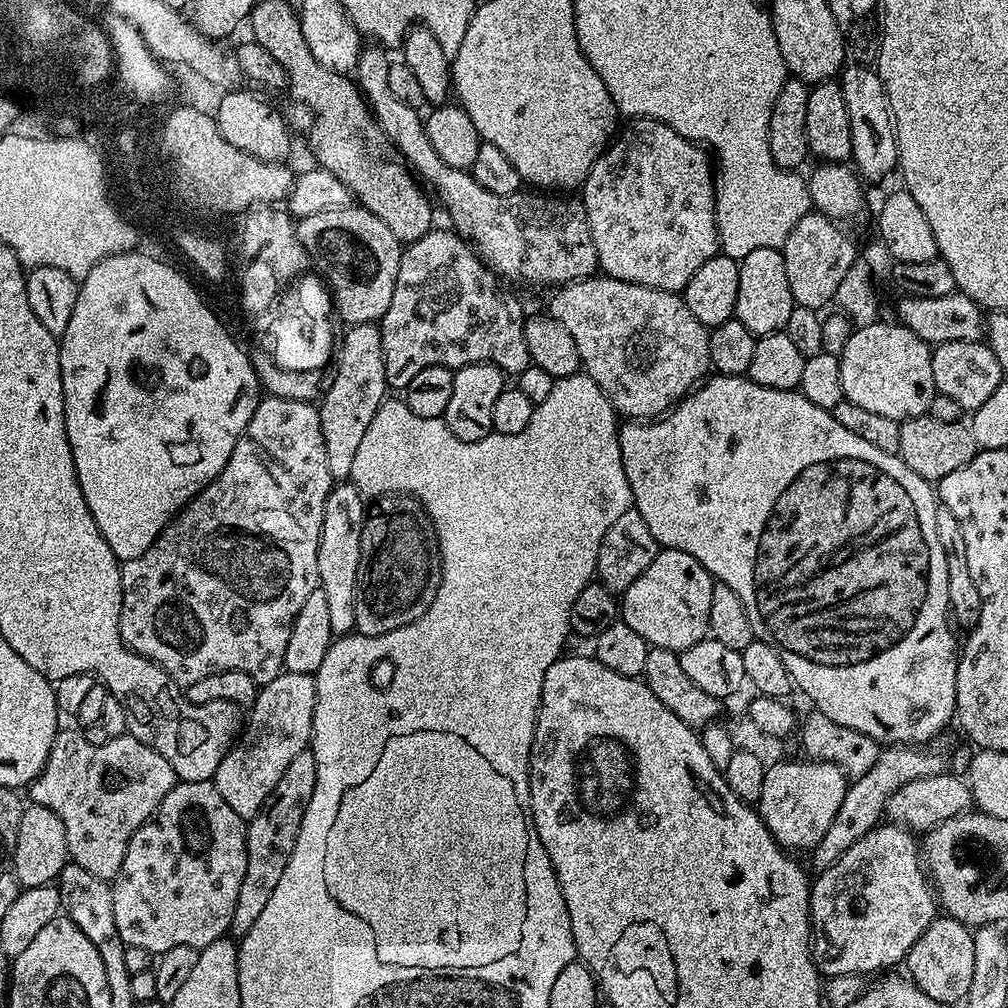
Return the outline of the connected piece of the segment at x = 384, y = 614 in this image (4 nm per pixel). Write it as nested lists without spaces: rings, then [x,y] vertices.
[[[393,494],[379,497],[373,504],[362,526],[356,583],[355,631],[361,637],[390,634],[398,626],[410,626],[414,618],[426,614],[440,585],[438,538],[420,501],[407,494]]]

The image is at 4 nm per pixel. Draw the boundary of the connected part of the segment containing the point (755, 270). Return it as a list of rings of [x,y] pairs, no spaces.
[[[779,248],[750,250],[750,254],[746,254],[746,258],[742,258],[739,262],[735,319],[740,320],[742,326],[746,326],[746,330],[753,332],[757,338],[787,329],[794,305],[790,294],[790,282],[786,282],[783,251]]]

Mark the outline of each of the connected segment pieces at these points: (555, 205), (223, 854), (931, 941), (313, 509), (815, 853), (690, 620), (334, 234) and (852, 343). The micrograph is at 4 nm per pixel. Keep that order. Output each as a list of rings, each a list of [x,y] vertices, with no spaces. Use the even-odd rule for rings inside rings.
[[[380,46],[371,47],[361,51],[354,73],[361,94],[403,163],[419,177],[429,180],[431,191],[434,194],[436,191],[448,207],[456,223],[455,231],[474,245],[480,259],[505,281],[520,279],[528,284],[563,286],[597,275],[596,247],[583,199],[567,200],[564,194],[541,194],[536,190],[490,194],[490,190],[482,190],[482,186],[474,182],[471,171],[446,166],[434,151],[430,134],[426,134],[425,117],[390,94],[389,75],[393,61],[384,53],[387,51]]]
[[[212,780],[202,782],[179,781],[162,798],[158,810],[137,830],[130,838],[126,846],[126,858],[122,858],[122,866],[118,870],[115,880],[111,881],[112,901],[114,902],[114,922],[118,925],[118,934],[122,942],[130,947],[142,947],[150,954],[159,954],[166,950],[174,950],[174,946],[190,946],[197,950],[210,946],[210,942],[221,939],[231,929],[234,910],[238,902],[238,890],[242,887],[242,878],[246,878],[246,838],[248,837],[248,826],[244,819],[234,810],[222,794],[218,794],[215,783]]]
[[[947,914],[937,915],[936,919],[922,930],[922,938],[910,946],[906,957],[907,975],[913,984],[918,985],[922,994],[942,1002],[946,1006],[959,1005],[970,990],[974,979],[974,938],[973,929],[967,924],[958,922]]]
[[[265,395],[256,405],[254,414],[242,430],[238,442],[234,446],[234,454],[230,454],[230,462],[180,513],[161,530],[160,537],[142,554],[133,560],[123,561],[120,565],[120,581],[122,582],[122,610],[120,611],[120,633],[127,648],[147,660],[153,660],[171,680],[181,686],[198,682],[202,678],[210,678],[210,674],[219,672],[245,672],[256,680],[257,685],[269,684],[285,671],[284,655],[286,642],[290,642],[290,630],[294,626],[294,618],[298,618],[298,610],[314,594],[320,584],[318,578],[318,542],[322,534],[322,518],[326,510],[326,498],[331,494],[334,481],[326,460],[326,446],[323,444],[322,422],[319,420],[320,409],[312,402],[298,402],[290,398],[278,398]]]
[[[897,744],[885,747],[874,766],[849,783],[846,798],[842,798],[842,806],[838,806],[838,814],[834,814],[834,822],[830,822],[830,830],[826,830],[822,842],[811,849],[810,856],[816,870],[823,870],[838,862],[838,858],[842,858],[842,854],[846,854],[846,850],[850,850],[850,846],[858,842],[858,838],[881,823],[890,794],[894,794],[894,790],[906,786],[906,782],[914,782],[914,778],[941,775],[945,771],[944,764],[946,768],[946,756],[944,760],[943,754],[935,752],[932,746]]]
[[[660,548],[656,553],[654,562],[642,570],[640,577],[622,594],[618,604],[618,612],[626,626],[638,634],[653,648],[665,648],[674,653],[682,653],[699,640],[709,635],[710,622],[710,594],[714,581],[709,572],[701,566],[698,558],[690,558],[690,554],[682,554],[682,550],[673,548]]]
[[[359,206],[342,210],[322,210],[322,214],[310,214],[310,218],[296,220],[295,226],[298,242],[314,261],[314,268],[316,264],[315,275],[324,281],[331,292],[335,315],[339,319],[341,316],[348,326],[379,322],[390,306],[390,298],[394,298],[394,282],[398,278],[402,251],[400,240],[390,234],[390,226],[386,226],[382,218]]]
[[[899,322],[880,323],[857,327],[839,354],[844,398],[854,402],[854,406],[863,406],[874,414],[901,422],[925,415],[938,395],[932,369],[932,348]]]

